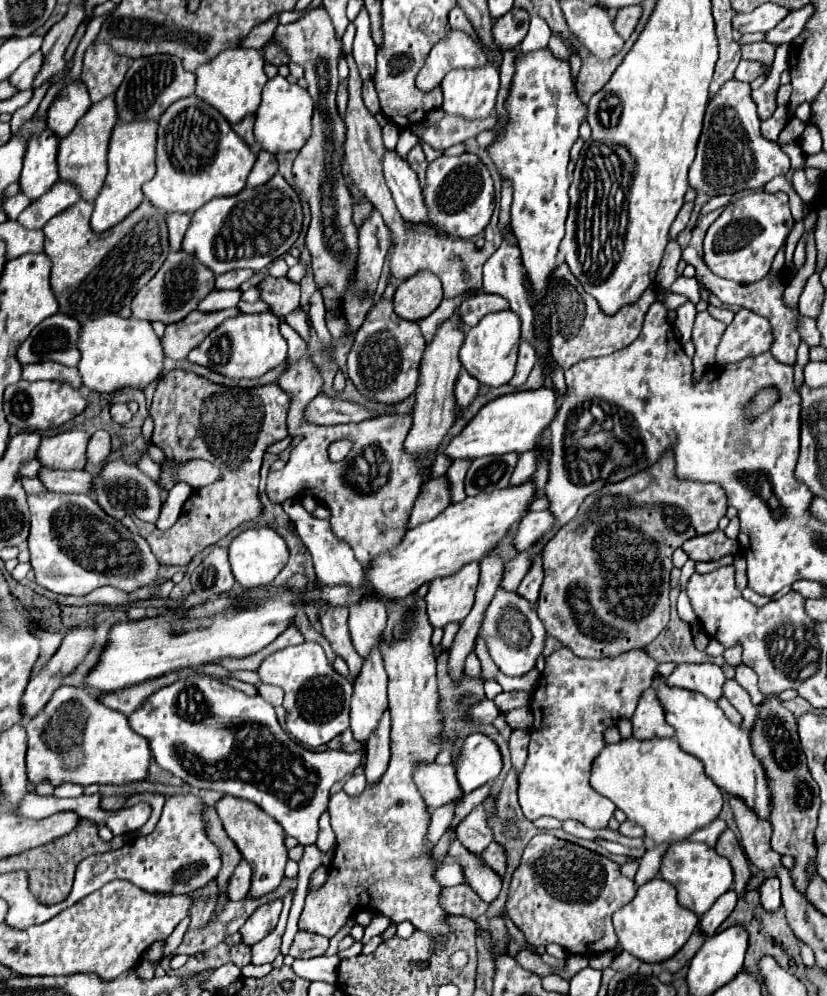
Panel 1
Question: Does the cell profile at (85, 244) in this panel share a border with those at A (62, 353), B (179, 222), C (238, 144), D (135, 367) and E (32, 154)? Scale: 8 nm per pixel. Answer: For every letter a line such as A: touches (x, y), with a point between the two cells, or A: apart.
A: touches (70, 316)
B: touches (167, 232)
C: touches (154, 206)
D: touches (99, 317)
E: apart

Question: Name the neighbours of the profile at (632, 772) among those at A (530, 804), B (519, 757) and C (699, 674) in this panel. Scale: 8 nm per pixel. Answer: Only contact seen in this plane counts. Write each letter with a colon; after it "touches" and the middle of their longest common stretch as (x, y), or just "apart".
A: touches (593, 787)
B: apart
C: apart

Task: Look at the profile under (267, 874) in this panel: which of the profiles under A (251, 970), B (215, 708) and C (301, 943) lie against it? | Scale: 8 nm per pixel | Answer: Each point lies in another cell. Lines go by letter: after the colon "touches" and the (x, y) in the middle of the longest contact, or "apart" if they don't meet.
A: apart
B: touches (261, 808)
C: apart

